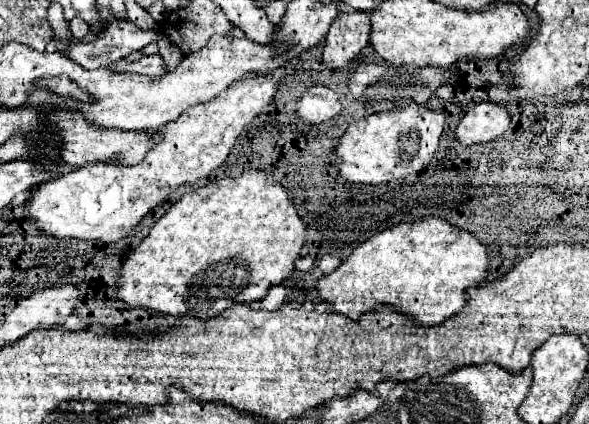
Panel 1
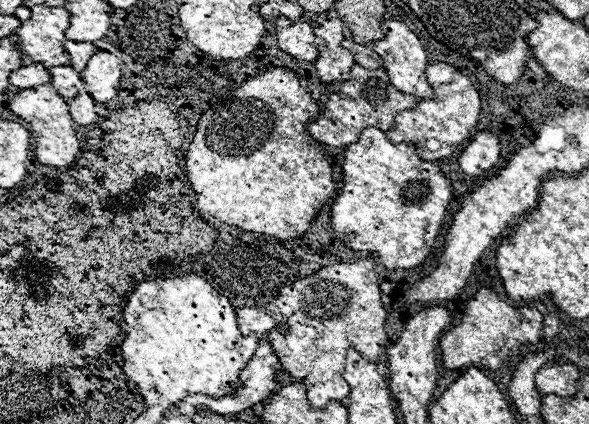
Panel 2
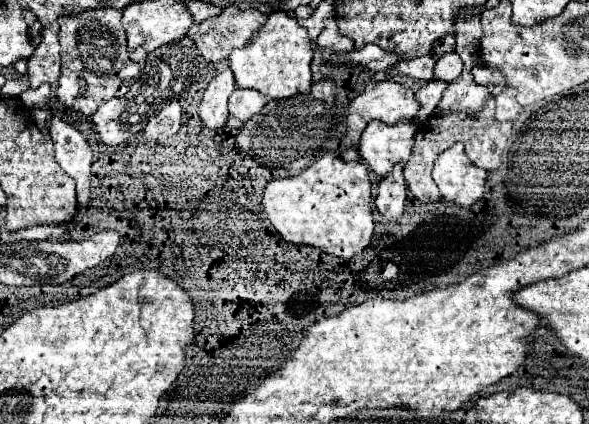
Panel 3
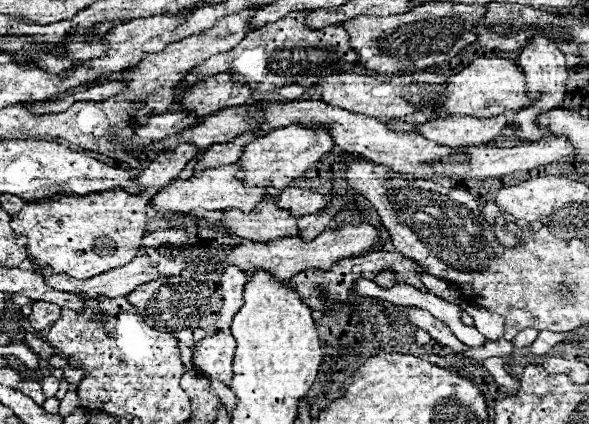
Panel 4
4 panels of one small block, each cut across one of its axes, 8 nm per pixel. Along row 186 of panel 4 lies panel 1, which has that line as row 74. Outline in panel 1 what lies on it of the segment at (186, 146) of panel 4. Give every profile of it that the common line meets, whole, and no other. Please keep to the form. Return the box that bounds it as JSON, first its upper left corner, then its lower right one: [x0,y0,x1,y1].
[130,56,166,76]

